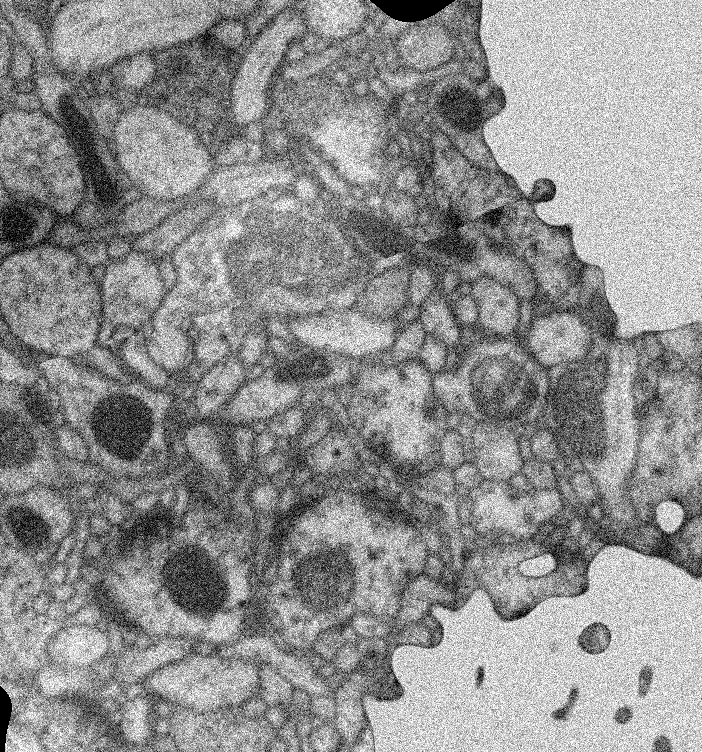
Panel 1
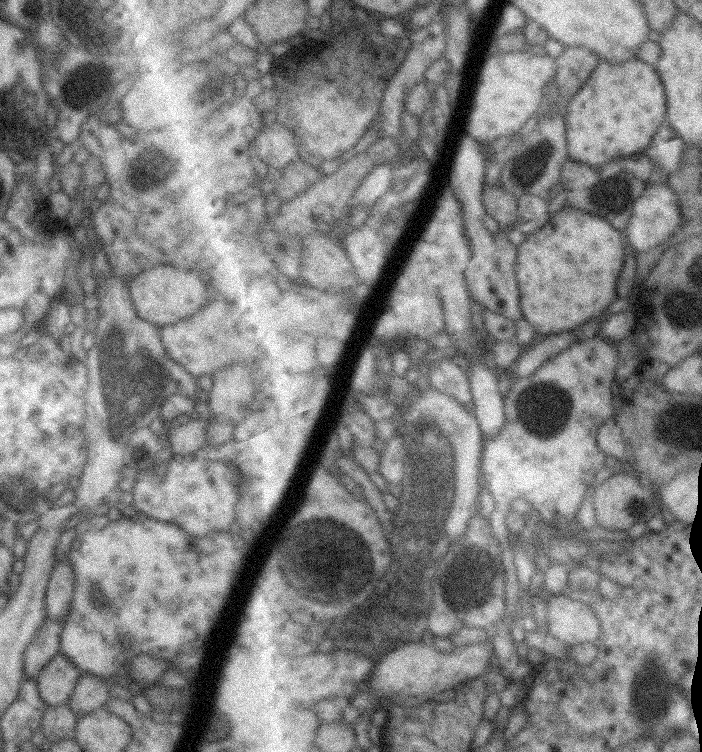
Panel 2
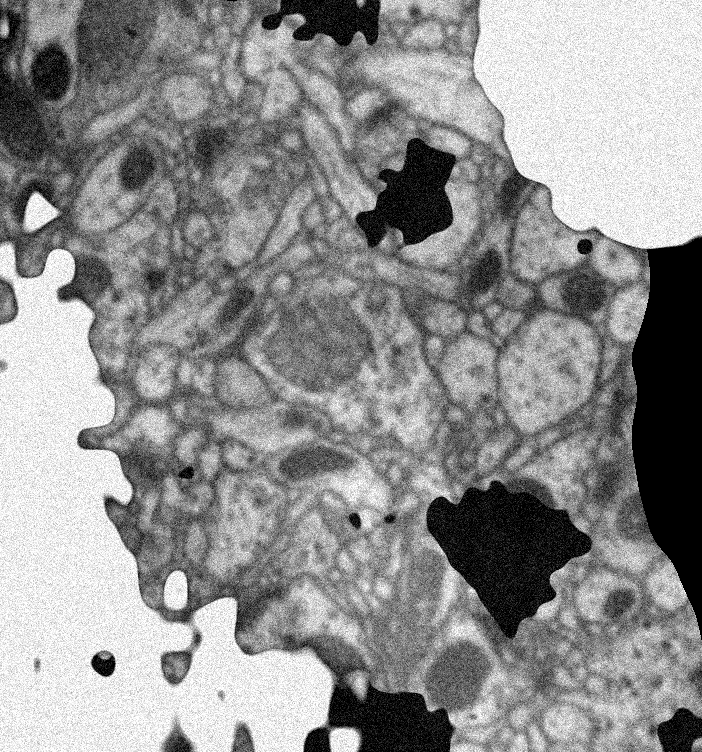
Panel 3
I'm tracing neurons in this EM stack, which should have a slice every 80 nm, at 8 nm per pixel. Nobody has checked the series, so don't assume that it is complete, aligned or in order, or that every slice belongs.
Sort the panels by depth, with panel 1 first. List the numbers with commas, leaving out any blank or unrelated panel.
1, 3, 2

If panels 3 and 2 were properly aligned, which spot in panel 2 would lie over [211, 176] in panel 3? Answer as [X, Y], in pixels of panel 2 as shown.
[295, 97]

